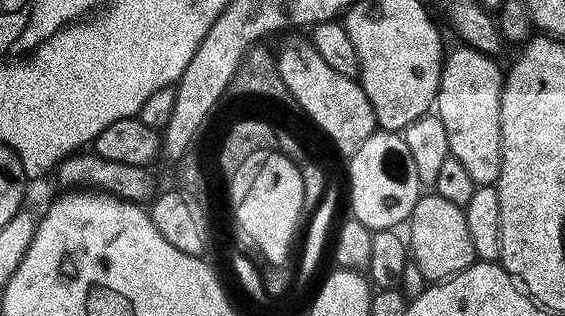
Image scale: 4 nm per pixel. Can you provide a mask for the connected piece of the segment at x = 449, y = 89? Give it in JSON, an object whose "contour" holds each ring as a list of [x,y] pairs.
{"contour":[[[464,44],[458,45],[458,50],[453,50],[444,55],[443,65],[441,68],[441,79],[439,80],[439,88],[437,89],[437,100],[435,103],[435,115],[442,121],[447,132],[447,144],[452,158],[459,160],[459,164],[463,164],[463,168],[467,168],[467,173],[471,176],[471,180],[478,186],[491,186],[496,183],[499,172],[501,171],[501,87],[503,85],[503,70],[497,67],[496,57],[483,54],[479,50],[473,49],[472,46]]]}

